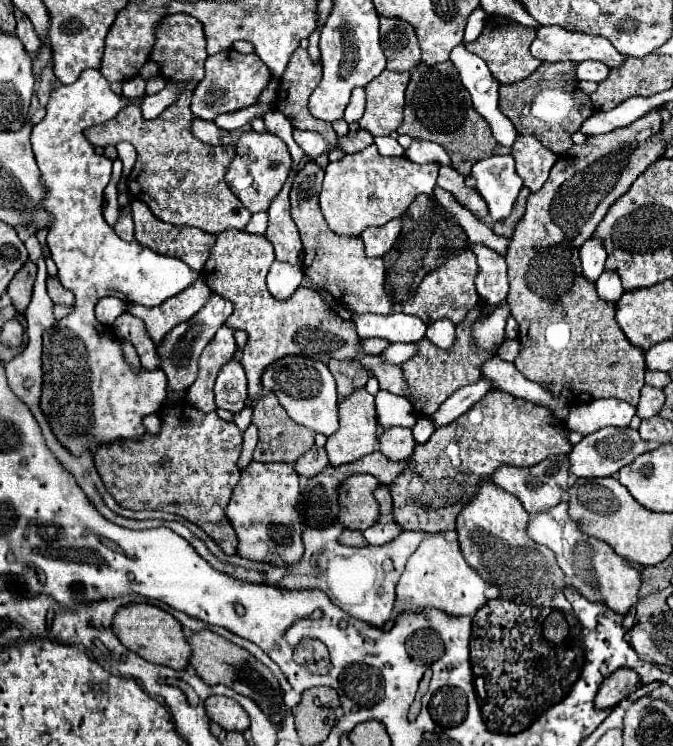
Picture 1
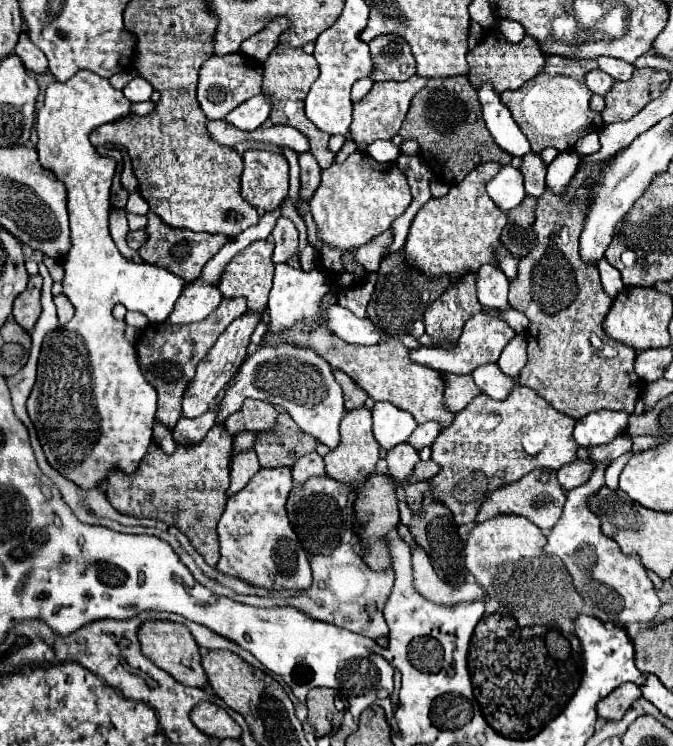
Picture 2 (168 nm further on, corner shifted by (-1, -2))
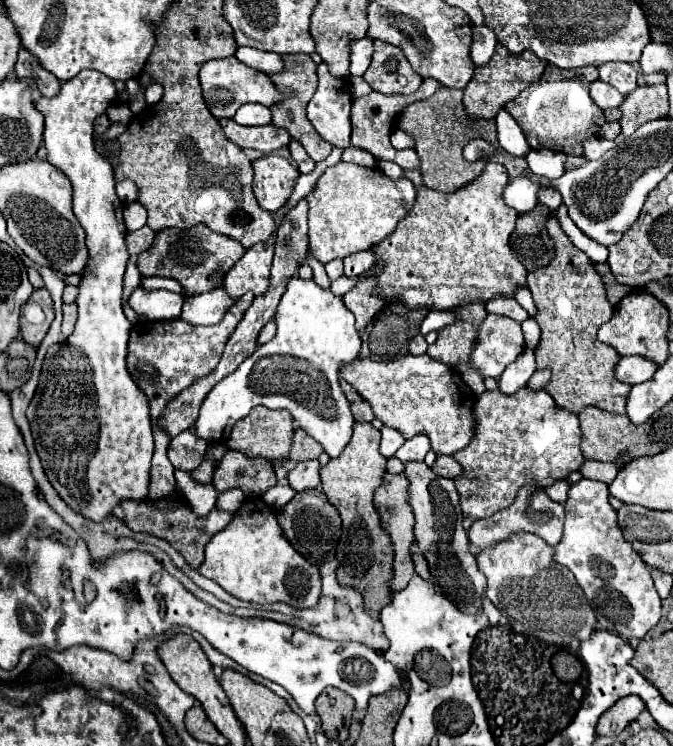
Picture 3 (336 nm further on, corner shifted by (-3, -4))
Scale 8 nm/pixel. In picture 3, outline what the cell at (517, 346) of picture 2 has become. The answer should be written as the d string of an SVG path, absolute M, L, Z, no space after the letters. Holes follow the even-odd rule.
M524 349L520 353L520 357L516 361L512 361L504 373L498 379L500 391L506 395L516 393L520 387L524 387L528 383L528 379L532 377L532 373L536 371L536 363L534 363L534 351L532 349Z

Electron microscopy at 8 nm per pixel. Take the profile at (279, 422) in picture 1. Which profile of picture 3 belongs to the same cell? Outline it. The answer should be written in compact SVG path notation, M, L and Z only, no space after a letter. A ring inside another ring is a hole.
M294 429L294 437L292 437L292 449L288 455L288 461L292 461L294 465L300 461L308 461L308 459L318 459L318 455L322 453L322 447L318 441L314 441L308 433L304 433L302 429Z

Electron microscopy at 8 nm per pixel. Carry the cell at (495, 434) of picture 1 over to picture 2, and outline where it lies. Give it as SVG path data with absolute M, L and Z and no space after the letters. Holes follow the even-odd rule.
M514 385L514 391L504 399L504 401L492 401L488 395L478 395L464 407L462 411L456 413L454 423L442 431L434 445L432 445L432 461L440 463L440 473L430 479L434 483L434 495L444 501L444 505L454 513L454 521L458 525L462 523L472 523L478 515L478 509L482 501L496 489L514 483L522 479L526 473L546 467L546 469L560 469L566 463L576 461L576 441L572 439L572 427L576 421L560 411L556 411L548 401L544 401L536 391L524 387L524 385Z

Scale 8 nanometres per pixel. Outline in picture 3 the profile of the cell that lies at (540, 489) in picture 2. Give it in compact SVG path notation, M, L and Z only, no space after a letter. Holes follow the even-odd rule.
M524 485L520 491L518 491L518 497L516 501L494 513L492 517L488 519L482 519L482 521L474 521L472 527L468 529L468 539L478 547L478 549L484 549L486 545L492 545L494 541L500 541L500 539L506 539L510 533L516 533L516 531L528 531L528 533L536 533L540 535L546 543L550 545L558 545L560 537L562 537L562 525L564 525L564 507L556 501L552 501L544 487L540 485Z

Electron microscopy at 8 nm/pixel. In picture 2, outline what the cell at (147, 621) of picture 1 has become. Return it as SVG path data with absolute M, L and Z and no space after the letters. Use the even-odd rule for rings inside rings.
M148 621L140 627L138 639L142 645L142 653L148 659L152 659L156 665L160 665L166 673L170 673L182 685L192 685L192 687L200 687L200 689L204 689L208 685L206 671L202 669L200 647L184 625L170 623L170 621Z

